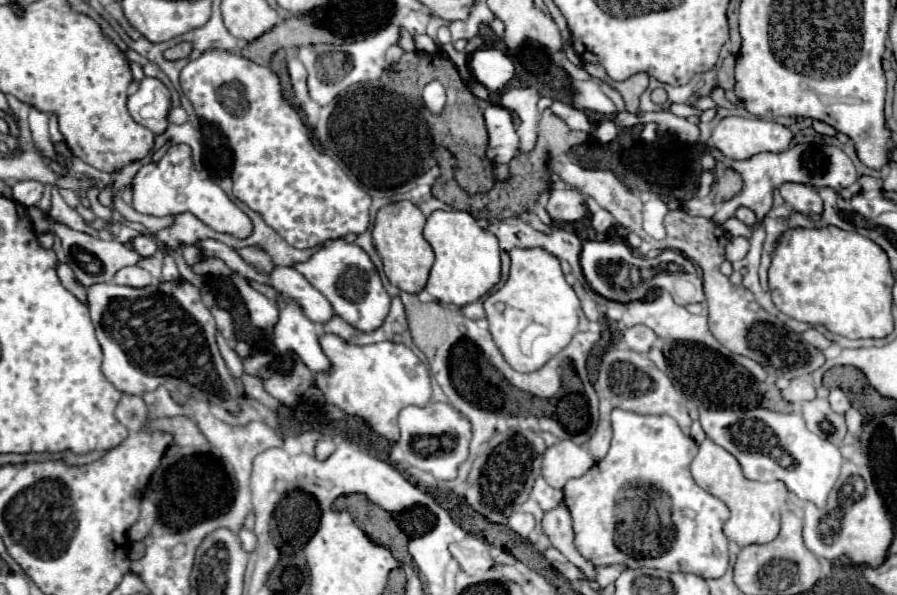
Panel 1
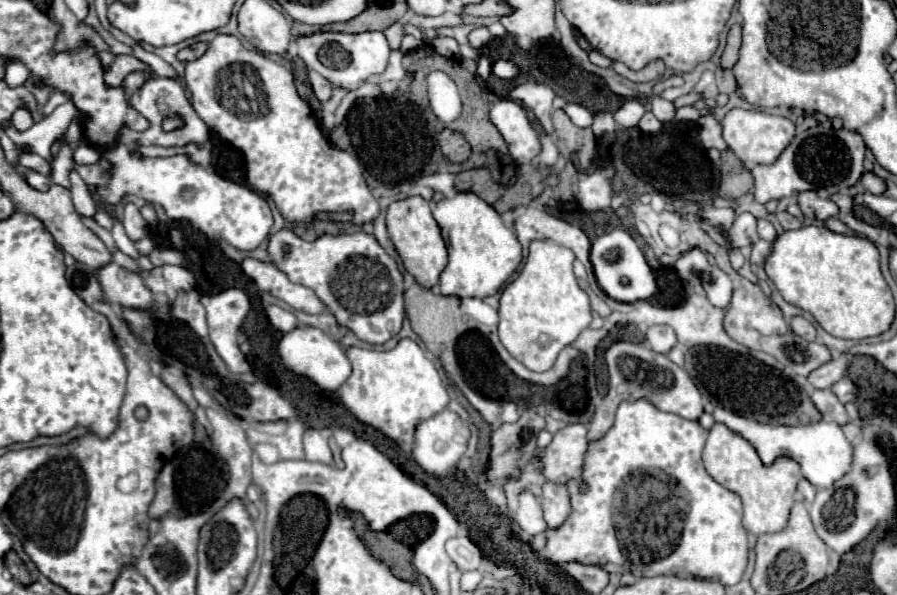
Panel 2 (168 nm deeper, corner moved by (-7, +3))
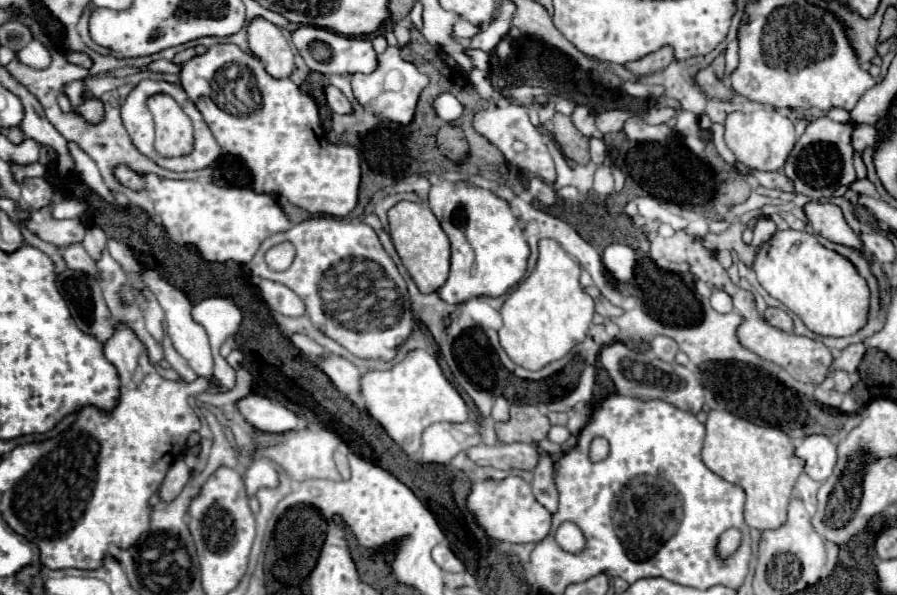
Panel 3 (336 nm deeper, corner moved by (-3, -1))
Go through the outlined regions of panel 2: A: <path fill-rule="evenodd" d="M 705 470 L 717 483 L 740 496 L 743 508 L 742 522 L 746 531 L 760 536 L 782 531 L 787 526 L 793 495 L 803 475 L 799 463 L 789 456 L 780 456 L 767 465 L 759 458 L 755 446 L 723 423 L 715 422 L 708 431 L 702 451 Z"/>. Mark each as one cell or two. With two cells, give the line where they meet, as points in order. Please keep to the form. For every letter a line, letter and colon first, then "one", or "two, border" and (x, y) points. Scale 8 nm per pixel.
A: one

